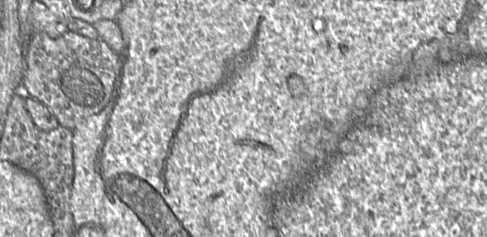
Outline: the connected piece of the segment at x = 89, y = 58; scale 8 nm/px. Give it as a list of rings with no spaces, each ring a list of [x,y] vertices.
[[[35,32],[31,36],[25,48],[24,66],[25,69],[20,85],[24,87],[25,95],[27,97],[35,98],[36,100],[40,101],[45,106],[47,106],[54,114],[54,116],[57,118],[59,126],[73,130],[82,120],[101,112],[110,102],[117,88],[117,77],[119,76],[121,71],[122,58],[100,38],[91,39],[74,32],[66,32],[65,34],[59,37],[52,38],[44,32]]]

